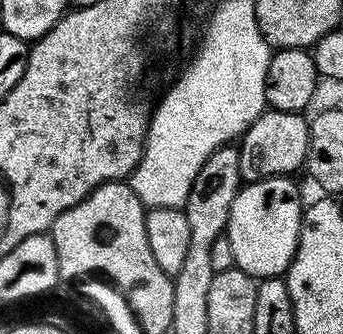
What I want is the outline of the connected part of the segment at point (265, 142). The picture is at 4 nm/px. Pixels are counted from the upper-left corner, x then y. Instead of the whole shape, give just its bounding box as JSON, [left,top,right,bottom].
[240,108,310,182]

